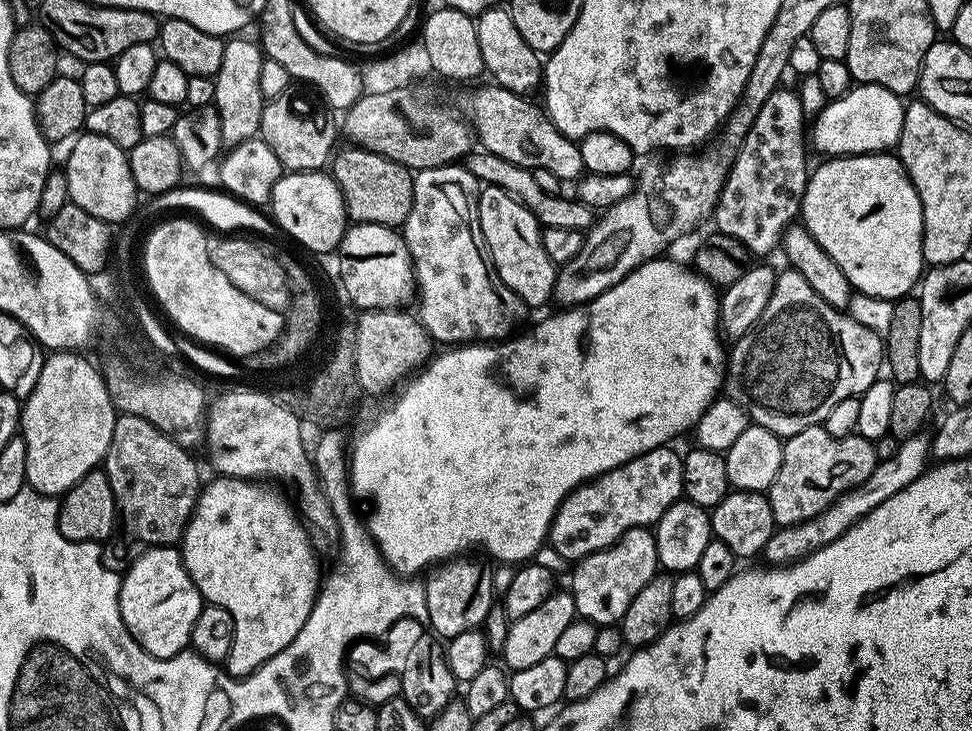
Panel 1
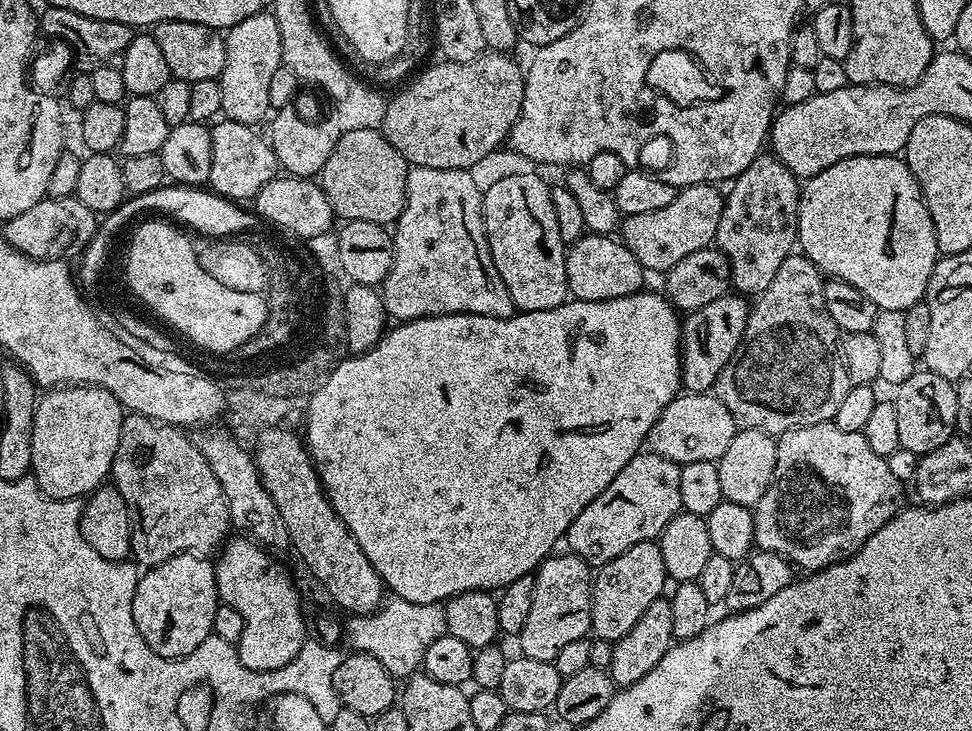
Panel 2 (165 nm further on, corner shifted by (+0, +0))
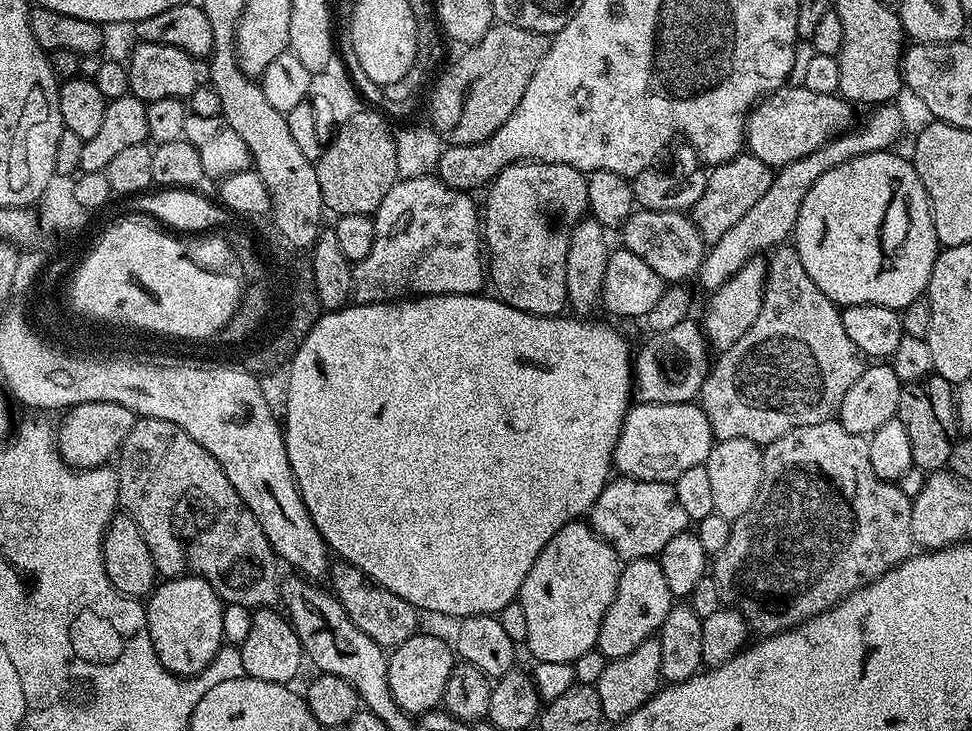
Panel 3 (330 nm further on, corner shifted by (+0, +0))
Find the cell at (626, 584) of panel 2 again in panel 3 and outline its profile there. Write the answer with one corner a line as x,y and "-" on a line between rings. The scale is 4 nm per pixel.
659,559
627,561
620,570
614,602
610,602
602,618
596,647
609,660
621,660
626,654
630,654
630,650
638,650
642,642
653,639
659,633
662,622
666,622
666,614
670,614
673,603
674,597
670,586
666,586
666,578
662,575

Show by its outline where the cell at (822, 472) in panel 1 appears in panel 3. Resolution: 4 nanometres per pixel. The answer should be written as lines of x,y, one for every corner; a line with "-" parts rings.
839,419
798,426
763,449
762,482
754,506
732,521
725,548
710,564
710,574
725,605
744,615
753,633
776,636
833,608
852,592
882,578
913,555
912,501
896,482
878,478
870,466
865,437
850,434

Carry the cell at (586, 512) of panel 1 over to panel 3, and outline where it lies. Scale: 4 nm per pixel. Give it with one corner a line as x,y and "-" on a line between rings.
609,479
590,513
591,528
625,561
659,557
666,542
689,524
686,510
678,503
675,483
662,480

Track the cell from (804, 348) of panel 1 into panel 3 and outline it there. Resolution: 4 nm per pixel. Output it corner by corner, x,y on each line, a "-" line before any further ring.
780,246
771,253
762,310
758,310
754,326
730,350
715,357
698,397
700,409
706,414
717,441
746,438
766,446
798,426
810,426
837,415
846,390
858,382
866,367
865,357
846,335
840,313
837,304
814,286
814,278
806,274
806,266
802,266
795,247

